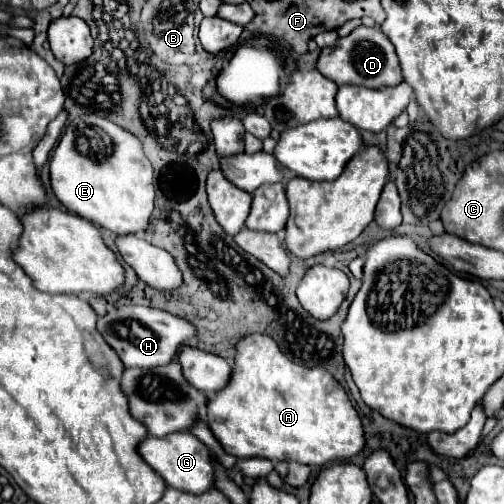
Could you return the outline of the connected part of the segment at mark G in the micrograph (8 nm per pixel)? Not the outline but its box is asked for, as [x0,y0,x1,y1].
[138,431,214,493]

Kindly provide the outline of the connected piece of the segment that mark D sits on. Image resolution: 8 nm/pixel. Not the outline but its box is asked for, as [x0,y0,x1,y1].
[316,25,402,89]

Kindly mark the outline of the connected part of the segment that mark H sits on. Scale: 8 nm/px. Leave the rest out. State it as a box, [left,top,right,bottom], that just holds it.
[98,307,198,367]

